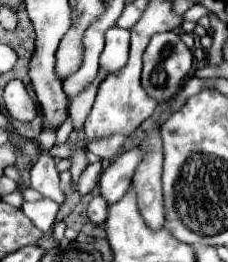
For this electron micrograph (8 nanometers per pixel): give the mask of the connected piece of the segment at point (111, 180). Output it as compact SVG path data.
M134 147L126 153L118 155L116 161L112 161L112 165L102 171L98 187L100 187L100 195L106 199L108 205L112 205L124 197L142 157L144 157L144 153L138 147Z

